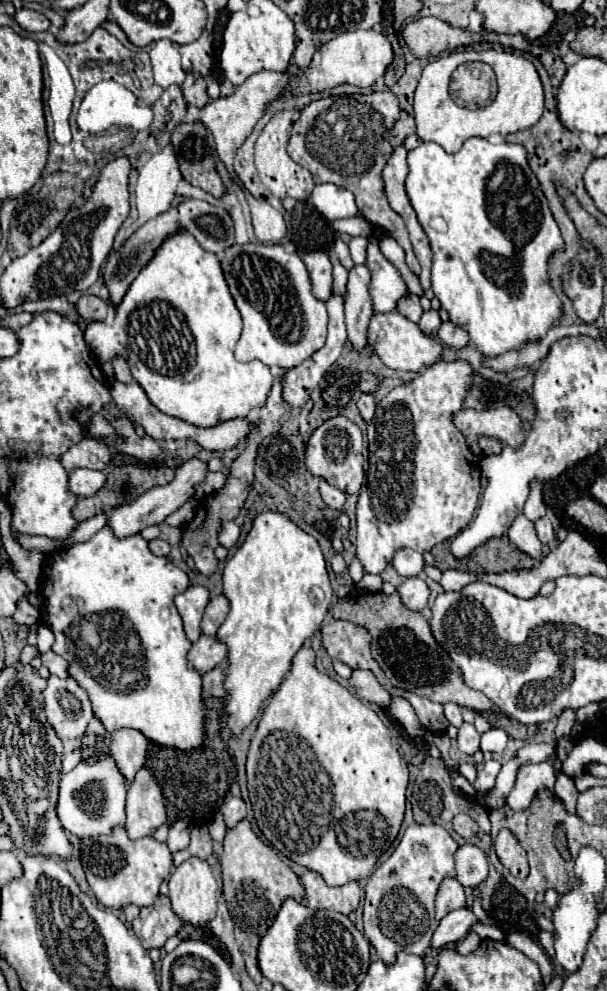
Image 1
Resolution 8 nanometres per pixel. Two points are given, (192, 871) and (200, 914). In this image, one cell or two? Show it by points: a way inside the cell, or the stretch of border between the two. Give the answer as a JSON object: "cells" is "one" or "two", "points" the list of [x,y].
{"cells":"one","points":[[194,894]]}

